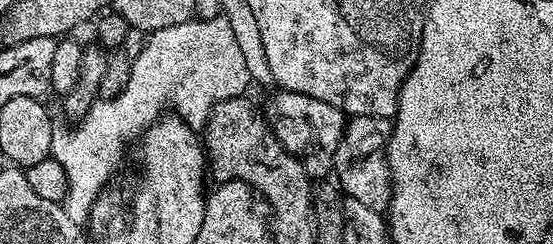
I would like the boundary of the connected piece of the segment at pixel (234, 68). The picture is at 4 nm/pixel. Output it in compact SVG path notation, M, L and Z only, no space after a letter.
M220 16L210 20L192 20L173 28L152 30L138 56L130 61L131 75L113 98L96 99L90 112L78 119L76 130L56 128L51 157L67 177L67 191L61 201L65 216L83 226L96 209L103 185L119 166L127 141L138 139L156 118L166 102L179 106L178 117L190 122L192 130L202 131L207 117L221 100L241 98L252 85L240 45L233 36L229 20Z

